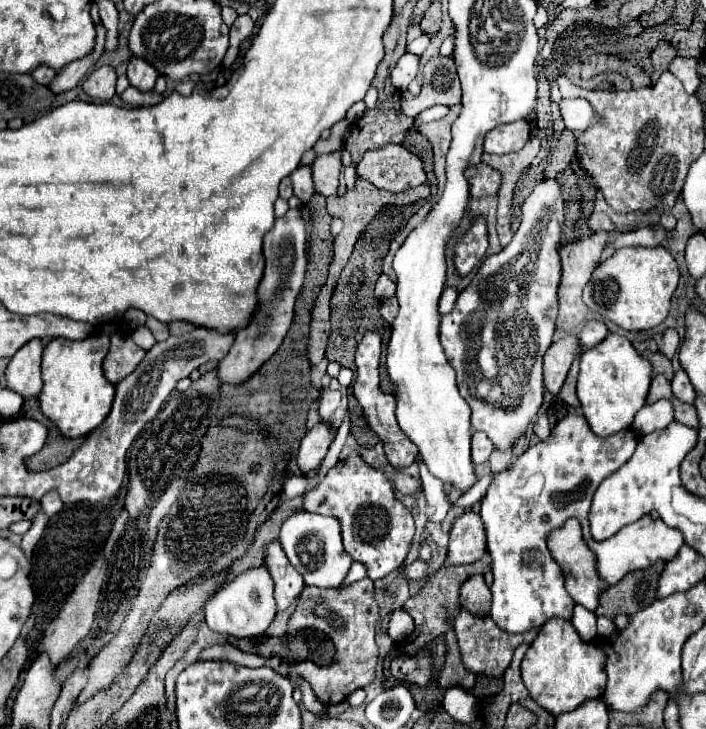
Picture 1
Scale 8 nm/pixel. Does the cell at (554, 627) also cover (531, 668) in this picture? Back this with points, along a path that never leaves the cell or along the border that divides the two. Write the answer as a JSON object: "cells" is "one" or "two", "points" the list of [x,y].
{"cells":"one","points":[[542,665]]}

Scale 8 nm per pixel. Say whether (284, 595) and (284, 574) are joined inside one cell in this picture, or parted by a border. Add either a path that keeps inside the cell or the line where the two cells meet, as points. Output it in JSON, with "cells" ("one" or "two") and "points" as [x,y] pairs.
{"cells":"one","points":[[283,585]]}

